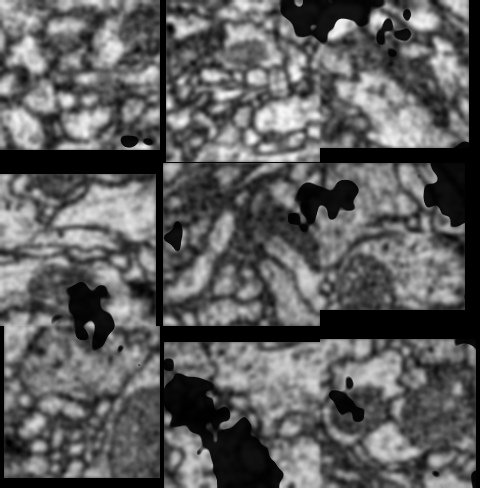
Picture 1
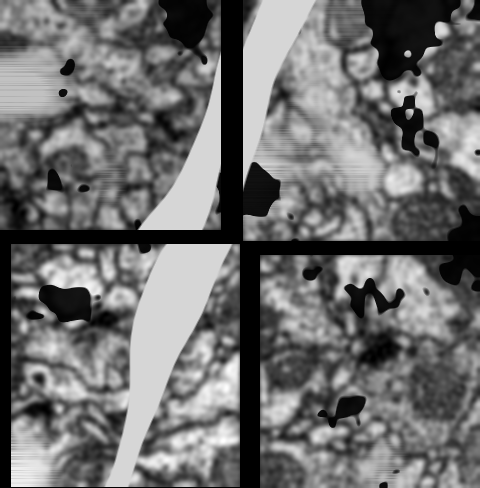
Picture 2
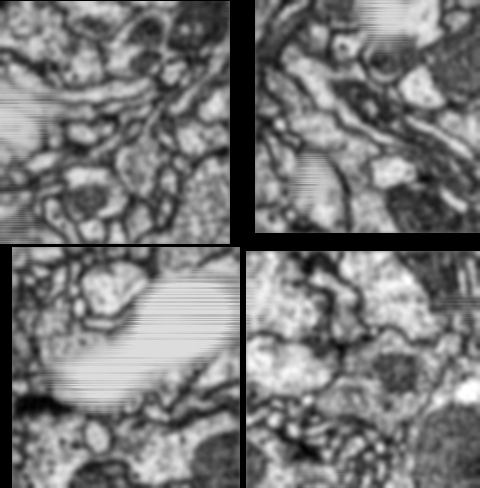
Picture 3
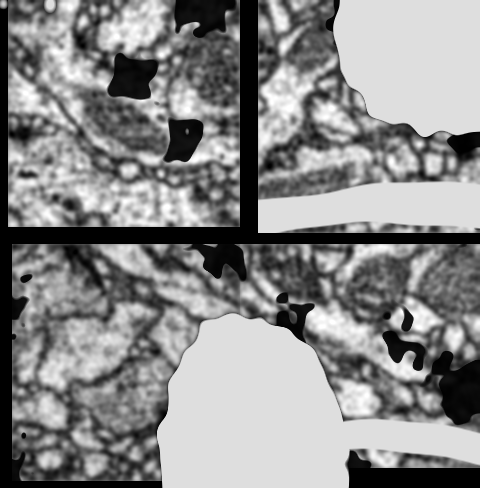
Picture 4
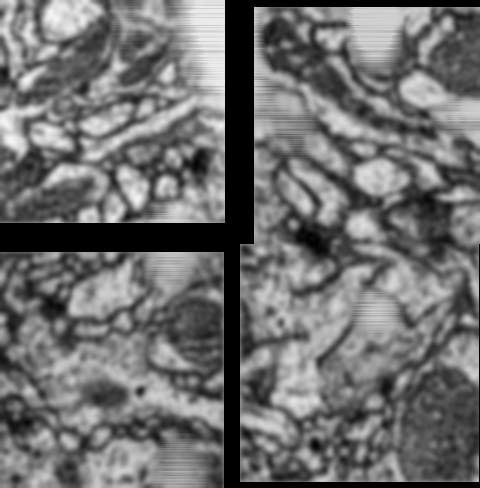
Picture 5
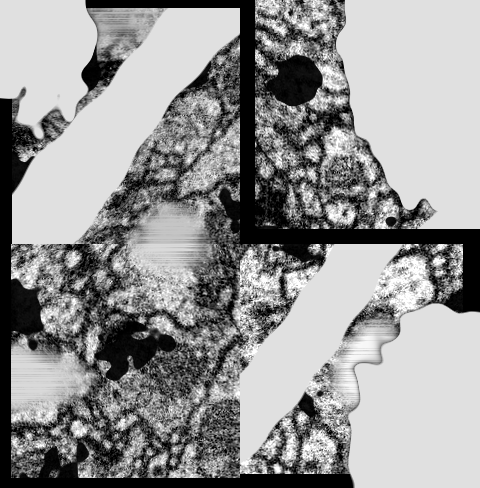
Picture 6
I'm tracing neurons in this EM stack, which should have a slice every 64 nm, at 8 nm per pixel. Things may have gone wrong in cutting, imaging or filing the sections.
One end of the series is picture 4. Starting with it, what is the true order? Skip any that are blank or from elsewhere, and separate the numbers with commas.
4, 5, 1, 3, 6, 2

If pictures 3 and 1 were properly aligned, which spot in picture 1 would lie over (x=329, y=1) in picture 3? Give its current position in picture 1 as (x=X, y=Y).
(x=309, y=167)

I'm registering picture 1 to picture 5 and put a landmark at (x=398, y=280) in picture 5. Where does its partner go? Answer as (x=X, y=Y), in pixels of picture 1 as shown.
(x=400, y=140)

